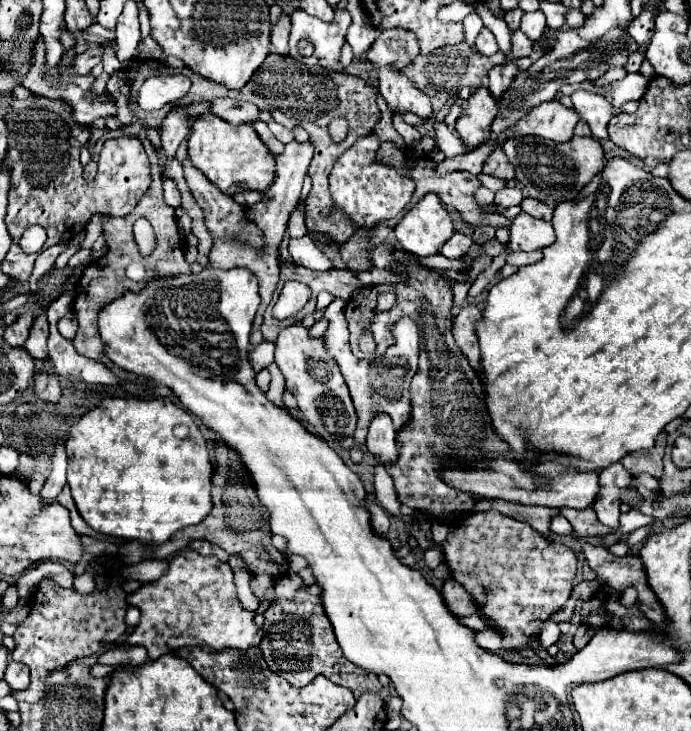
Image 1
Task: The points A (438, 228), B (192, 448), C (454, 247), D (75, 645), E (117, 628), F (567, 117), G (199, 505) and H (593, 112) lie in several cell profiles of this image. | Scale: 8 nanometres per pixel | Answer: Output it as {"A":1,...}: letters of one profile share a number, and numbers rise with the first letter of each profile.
{"A":1,"B":2,"C":3,"D":4,"E":4,"F":5,"G":2,"H":6}

